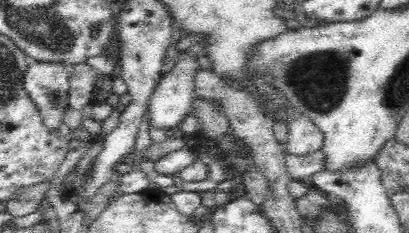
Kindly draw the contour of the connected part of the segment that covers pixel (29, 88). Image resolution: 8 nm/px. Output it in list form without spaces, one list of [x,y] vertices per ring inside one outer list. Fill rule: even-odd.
[[[29,59],[23,78],[24,90],[36,104],[40,122],[49,133],[58,134],[69,104],[69,79],[76,64],[70,62],[40,62]]]

